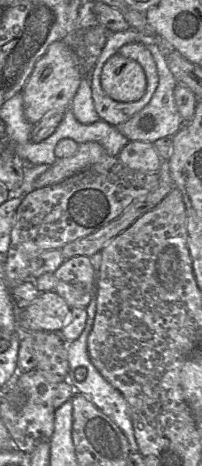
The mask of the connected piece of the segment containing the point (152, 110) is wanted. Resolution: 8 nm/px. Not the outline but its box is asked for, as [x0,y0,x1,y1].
[115,44,183,143]

